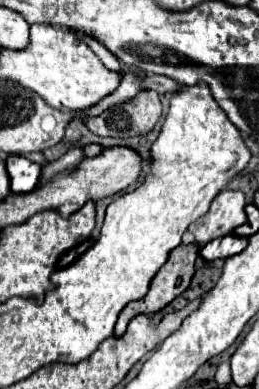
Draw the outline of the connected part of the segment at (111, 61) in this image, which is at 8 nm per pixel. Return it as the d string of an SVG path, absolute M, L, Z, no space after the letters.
M75 34L77 38L83 38L87 44L89 44L89 48L101 58L101 62L107 66L107 68L111 68L111 70L115 70L115 72L121 72L123 70L123 66L119 64L119 60L105 48L105 46L101 46L97 40L93 40L93 38L89 38L89 36L81 36L81 34Z

